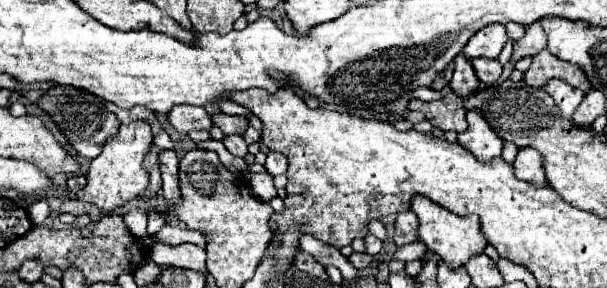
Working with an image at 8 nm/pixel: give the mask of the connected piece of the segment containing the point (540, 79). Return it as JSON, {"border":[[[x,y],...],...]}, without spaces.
{"border":[[[543,50],[533,58],[533,64],[525,72],[523,80],[533,88],[541,88],[551,78],[565,80],[567,84],[571,84],[583,92],[587,92],[591,88],[591,84],[587,84],[587,78],[583,76],[583,72],[579,70],[579,66],[563,62],[563,60],[555,58],[553,54],[549,54],[549,50]]]}

